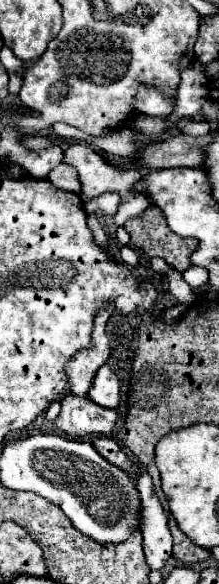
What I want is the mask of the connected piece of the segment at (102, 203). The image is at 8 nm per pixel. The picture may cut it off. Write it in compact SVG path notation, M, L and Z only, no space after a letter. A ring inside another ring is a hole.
M102 194L102 196L98 196L98 198L84 200L84 210L86 210L88 214L102 212L102 214L110 214L110 216L114 216L118 204L120 204L118 194Z

